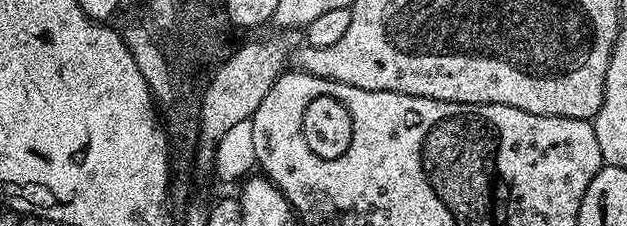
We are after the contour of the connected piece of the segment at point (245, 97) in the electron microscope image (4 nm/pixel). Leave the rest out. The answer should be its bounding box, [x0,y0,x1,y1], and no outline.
[196,35,295,169]

